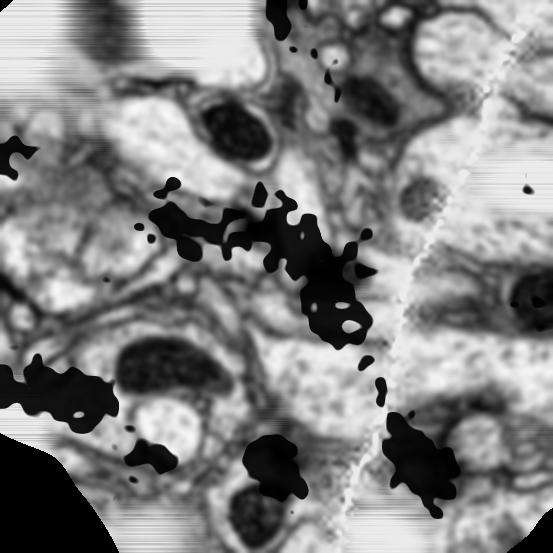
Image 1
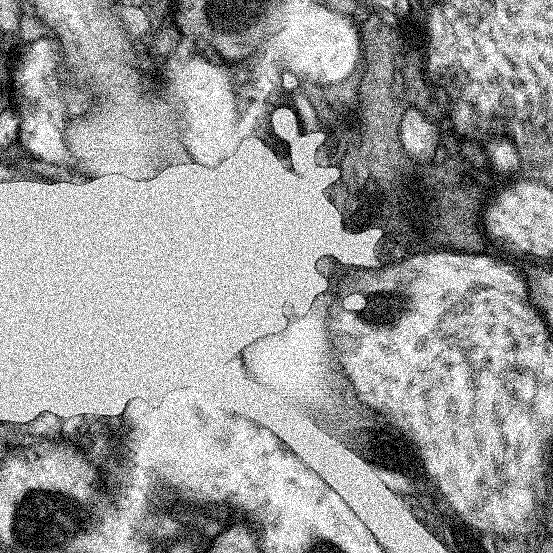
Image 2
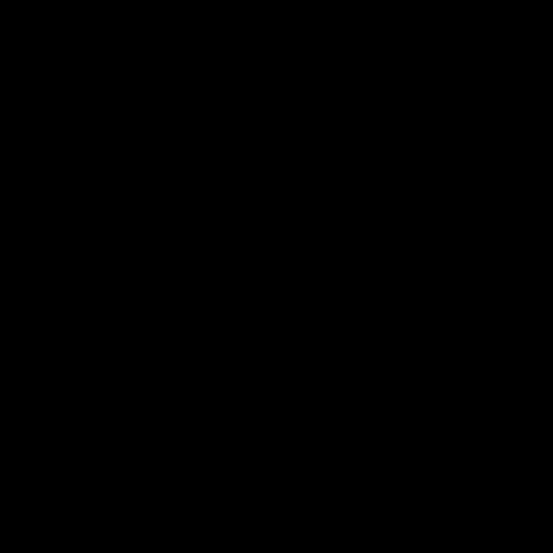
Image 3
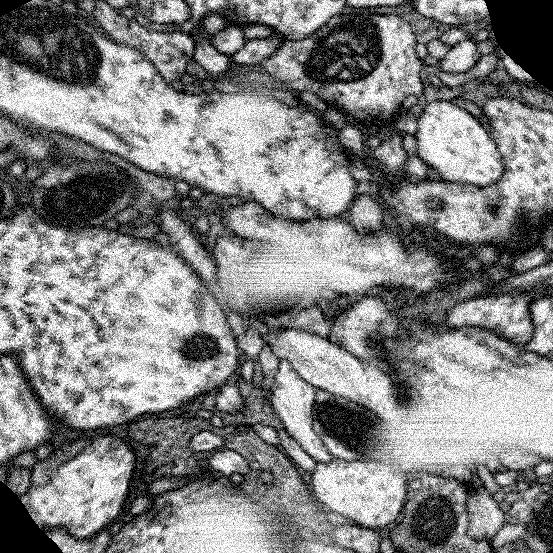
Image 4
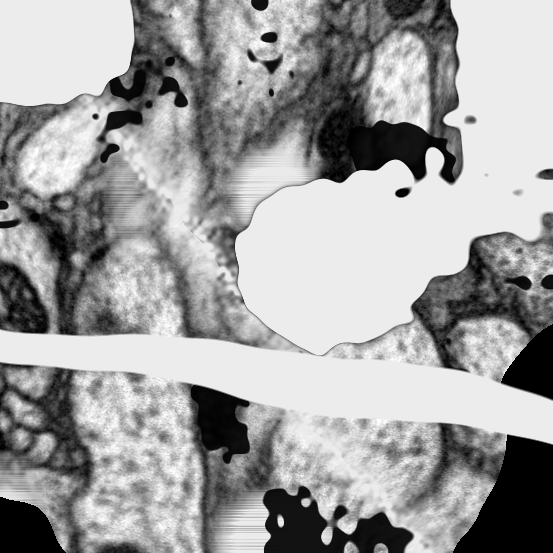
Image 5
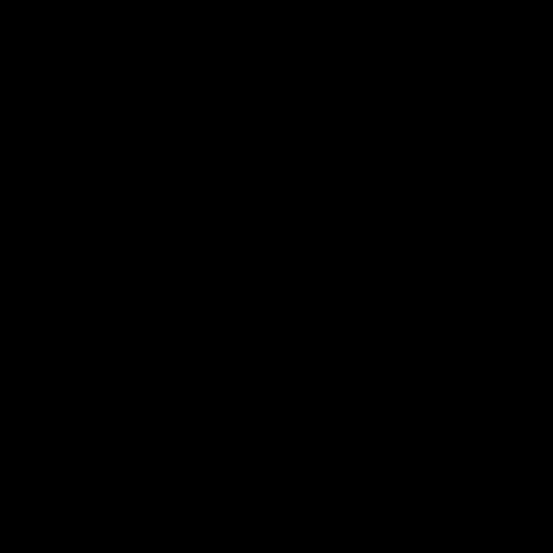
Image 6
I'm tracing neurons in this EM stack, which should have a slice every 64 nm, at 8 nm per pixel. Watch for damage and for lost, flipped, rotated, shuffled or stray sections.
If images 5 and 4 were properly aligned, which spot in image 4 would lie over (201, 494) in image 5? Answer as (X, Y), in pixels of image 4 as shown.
(126, 158)

